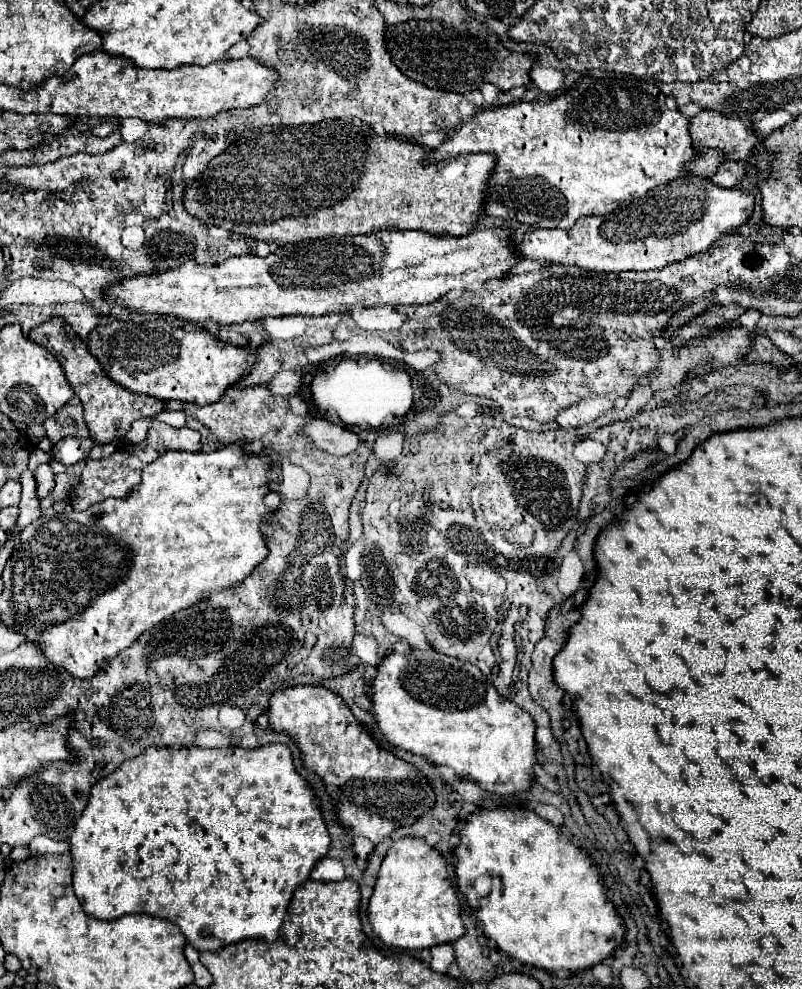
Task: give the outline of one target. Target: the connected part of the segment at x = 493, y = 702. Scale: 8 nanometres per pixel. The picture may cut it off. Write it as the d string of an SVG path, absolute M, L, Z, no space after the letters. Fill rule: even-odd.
M414 649L410 655L394 651L386 655L378 667L378 675L372 681L372 693L378 727L392 745L422 755L434 765L452 767L462 779L472 779L488 793L514 795L532 787L534 765L538 763L534 719L510 699L498 695L490 679L478 667L434 649Z

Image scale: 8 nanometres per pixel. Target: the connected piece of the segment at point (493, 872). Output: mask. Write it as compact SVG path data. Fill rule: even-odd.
M500 807L500 809L478 809L476 813L470 815L470 821L466 821L466 827L460 829L460 845L456 849L456 857L458 857L458 865L456 865L456 877L458 877L458 887L460 891L466 895L470 907L472 907L472 913L476 917L476 921L480 923L484 935L492 941L498 943L500 951L512 955L514 959L522 961L522 963L528 963L528 965L534 965L534 967L540 967L540 969L546 969L546 971L586 971L586 969L592 969L594 965L606 961L624 941L626 937L626 927L622 923L622 917L618 915L614 903L608 899L606 895L606 889L602 885L602 879L590 859L588 853L584 853L582 849L578 849L566 835L562 835L558 831L558 827L554 827L552 823L548 823L546 819L538 817L534 811L526 811L526 809L510 809L510 807ZM478 875L488 875L492 879L492 889L486 897L480 897L476 891L474 891L474 881Z

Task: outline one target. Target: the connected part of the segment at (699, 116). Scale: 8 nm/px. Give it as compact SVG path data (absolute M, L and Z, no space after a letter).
M700 111L690 119L690 137L694 149L712 147L732 161L748 161L758 141L750 123L726 119L714 111Z

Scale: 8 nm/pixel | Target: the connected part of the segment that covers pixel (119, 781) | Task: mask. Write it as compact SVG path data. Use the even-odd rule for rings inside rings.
M270 743L258 749L156 749L148 747L142 755L126 759L118 771L98 781L92 791L88 805L80 819L76 821L74 833L70 837L72 857L74 857L74 893L80 899L84 911L96 919L118 919L130 913L146 913L160 919L176 923L198 951L216 951L224 945L236 943L240 939L262 937L268 941L278 939L284 917L288 915L288 905L296 887L308 881L314 865L328 853L330 835L320 811L320 799L314 795L310 783L294 769L292 751L284 743Z

